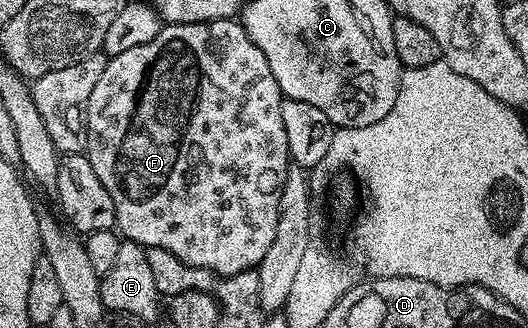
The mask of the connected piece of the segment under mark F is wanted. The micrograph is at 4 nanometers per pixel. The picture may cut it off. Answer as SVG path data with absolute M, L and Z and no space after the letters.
M233 19L165 25L159 35L151 39L151 43L143 43L143 47L135 47L131 51L123 51L123 55L109 58L87 103L87 156L91 167L95 167L95 175L99 175L99 183L107 187L107 195L111 195L111 203L115 203L116 228L120 236L136 245L163 247L163 251L171 251L171 255L183 263L191 267L203 267L217 277L234 277L248 269L256 269L275 239L275 223L279 223L279 195L291 164L287 131L283 131L282 100L281 85L275 83L275 75L271 75L267 55L259 51L255 43L251 43L245 28Z

